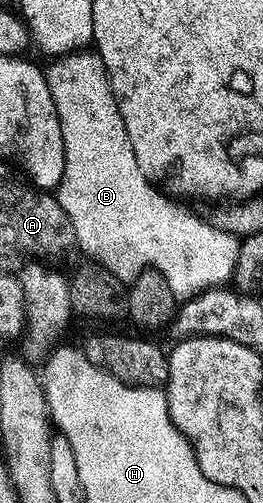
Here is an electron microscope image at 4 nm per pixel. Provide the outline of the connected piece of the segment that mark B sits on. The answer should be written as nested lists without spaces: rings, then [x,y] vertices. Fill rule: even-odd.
[[[95,50],[64,55],[46,68],[46,74],[50,97],[54,97],[58,121],[62,125],[62,145],[66,157],[62,181],[54,194],[74,225],[76,247],[84,250],[91,262],[110,269],[110,273],[114,273],[114,277],[126,285],[131,285],[142,272],[149,269],[162,273],[180,301],[193,299],[208,288],[227,284],[236,268],[241,240],[222,229],[214,229],[207,218],[199,219],[183,211],[173,198],[144,176],[142,169],[138,169],[138,157],[134,157],[130,133],[126,133],[126,125],[122,121],[122,113],[118,113],[104,63]]]

